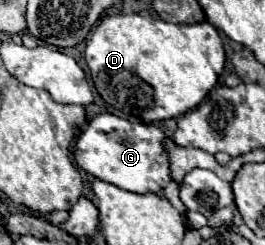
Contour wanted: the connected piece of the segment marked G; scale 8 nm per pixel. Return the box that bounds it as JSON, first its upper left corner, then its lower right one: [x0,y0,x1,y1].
[73,114,171,194]

